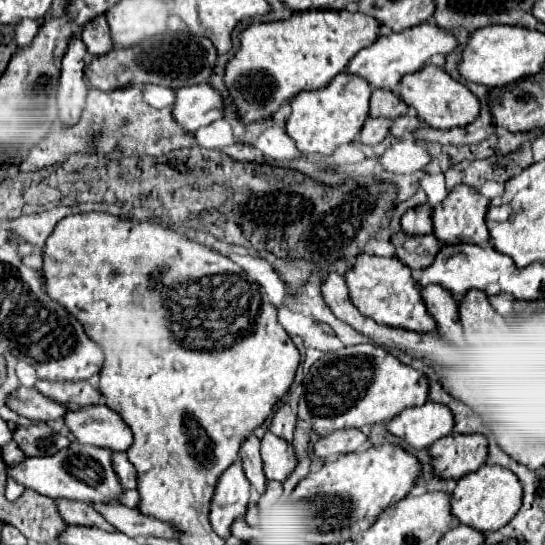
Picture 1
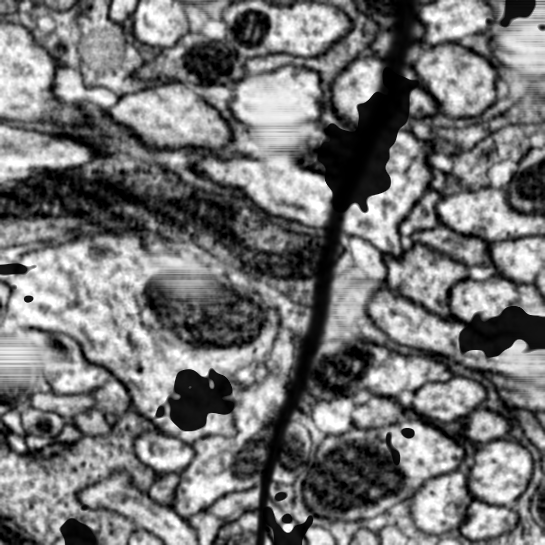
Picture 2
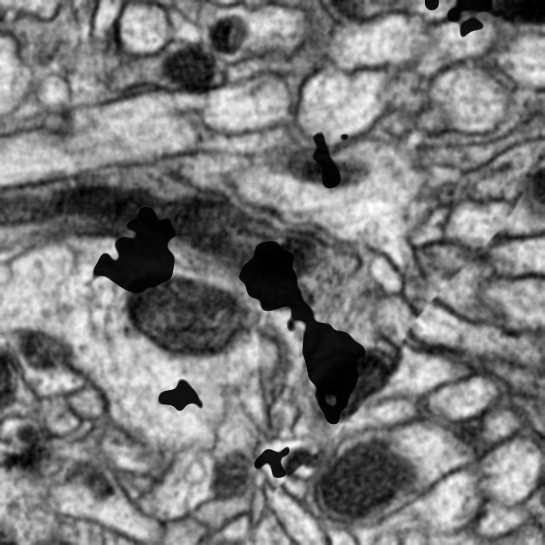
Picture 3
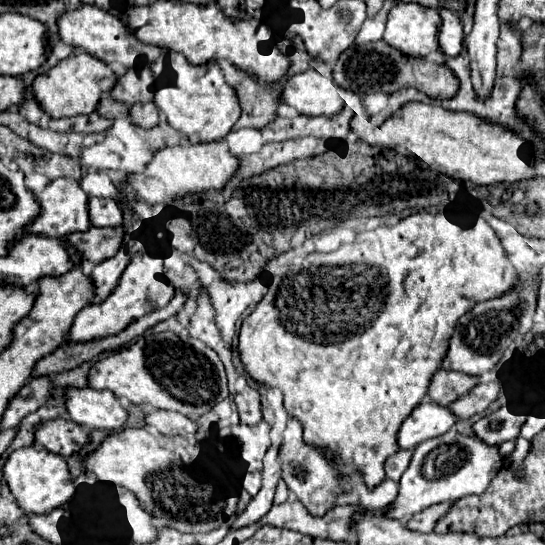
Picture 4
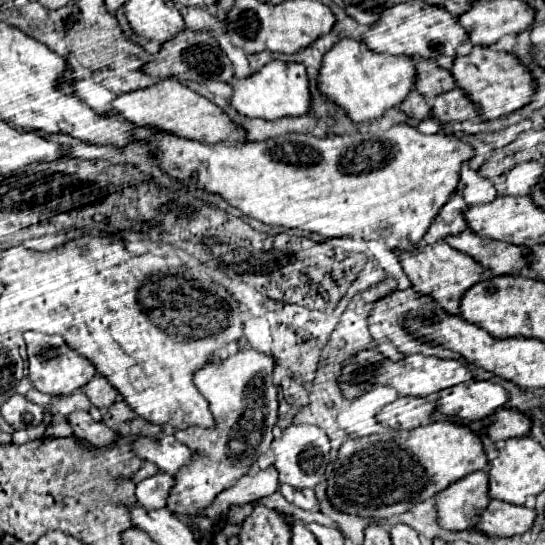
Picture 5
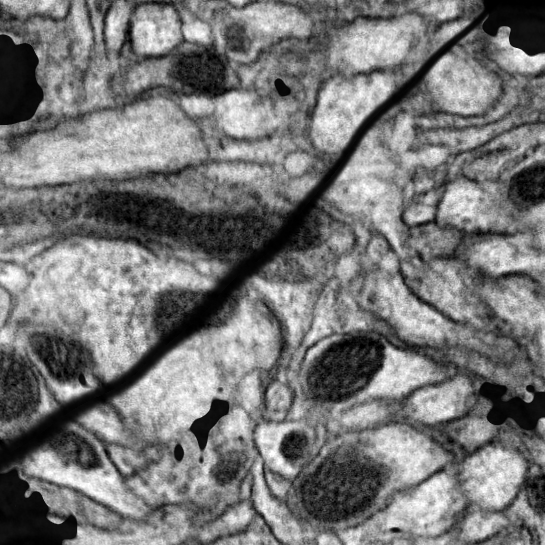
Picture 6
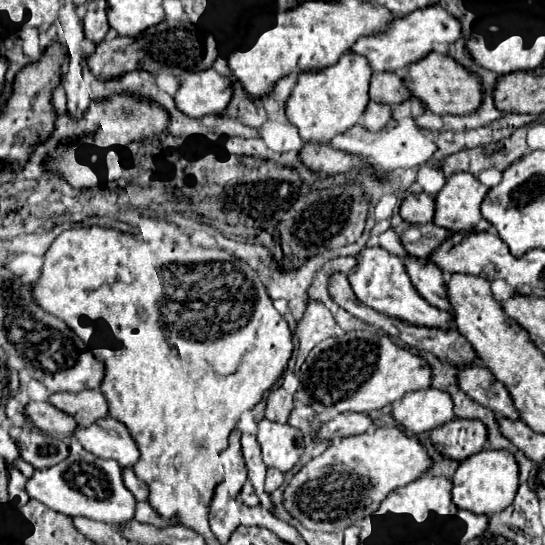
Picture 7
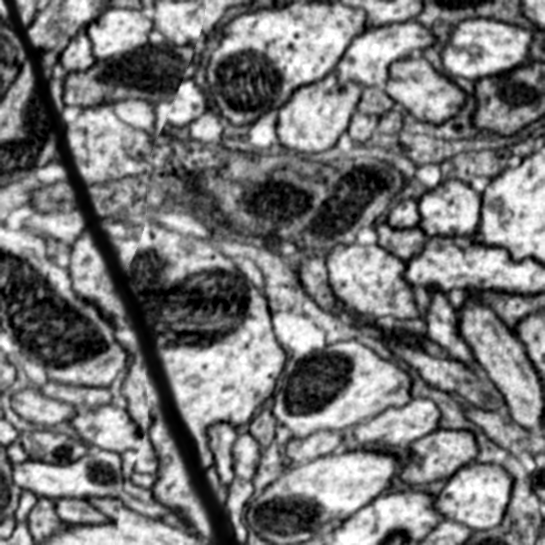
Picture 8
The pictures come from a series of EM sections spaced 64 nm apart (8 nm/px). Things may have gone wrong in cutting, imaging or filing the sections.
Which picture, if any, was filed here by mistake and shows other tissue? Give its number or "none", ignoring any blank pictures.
none

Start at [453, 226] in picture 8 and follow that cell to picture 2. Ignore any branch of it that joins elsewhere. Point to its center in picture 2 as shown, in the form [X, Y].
[486, 214]

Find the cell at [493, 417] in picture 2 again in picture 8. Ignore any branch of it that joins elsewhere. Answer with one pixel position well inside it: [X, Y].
[456, 448]

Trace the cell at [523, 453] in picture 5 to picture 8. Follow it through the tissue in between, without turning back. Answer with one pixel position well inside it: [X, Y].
[477, 495]

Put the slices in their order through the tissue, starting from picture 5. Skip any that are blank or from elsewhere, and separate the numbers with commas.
5, 2, 3, 6, 4, 7, 1, 8

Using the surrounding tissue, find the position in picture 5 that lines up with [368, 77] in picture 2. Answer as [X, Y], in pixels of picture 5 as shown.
[341, 70]

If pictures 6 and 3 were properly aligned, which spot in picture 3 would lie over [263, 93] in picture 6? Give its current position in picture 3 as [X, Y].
[246, 90]

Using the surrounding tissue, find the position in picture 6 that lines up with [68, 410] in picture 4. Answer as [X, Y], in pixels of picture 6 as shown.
[455, 408]

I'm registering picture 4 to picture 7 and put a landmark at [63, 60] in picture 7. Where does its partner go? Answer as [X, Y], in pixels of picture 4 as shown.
[497, 56]

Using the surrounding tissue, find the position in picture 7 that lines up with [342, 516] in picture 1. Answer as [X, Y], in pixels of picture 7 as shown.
[338, 504]

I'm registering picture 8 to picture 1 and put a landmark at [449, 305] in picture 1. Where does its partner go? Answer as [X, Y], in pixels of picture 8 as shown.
[441, 298]

